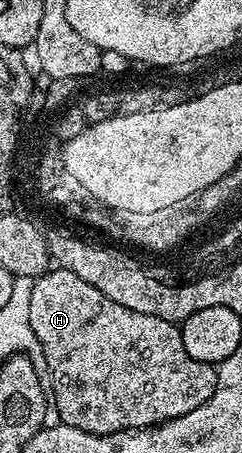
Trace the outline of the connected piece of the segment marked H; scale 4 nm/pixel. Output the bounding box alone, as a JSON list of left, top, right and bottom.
[29,268,217,434]

